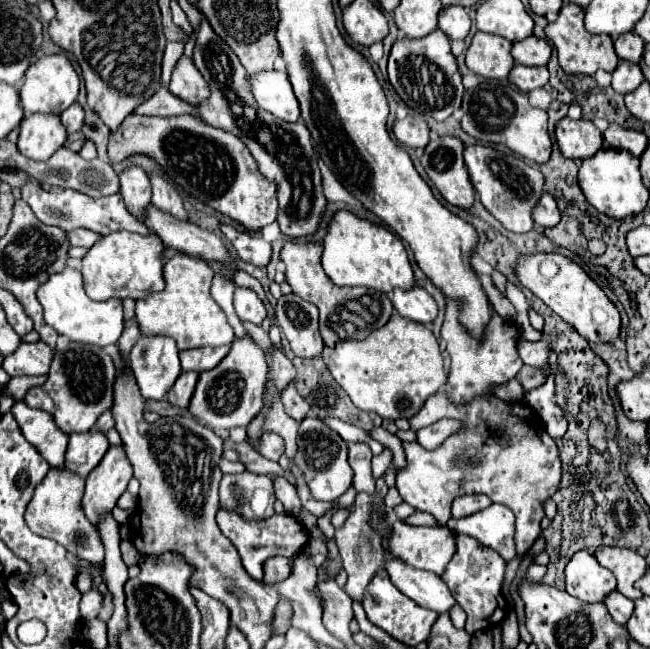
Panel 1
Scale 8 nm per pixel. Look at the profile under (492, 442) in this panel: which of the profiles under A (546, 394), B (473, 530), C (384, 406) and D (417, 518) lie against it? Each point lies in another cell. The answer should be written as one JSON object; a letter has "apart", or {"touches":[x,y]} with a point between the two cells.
{"A":{"touches":[538,421]},"B":{"touches":[514,523]},"C":{"touches":[434,393]},"D":{"touches":[430,514]}}

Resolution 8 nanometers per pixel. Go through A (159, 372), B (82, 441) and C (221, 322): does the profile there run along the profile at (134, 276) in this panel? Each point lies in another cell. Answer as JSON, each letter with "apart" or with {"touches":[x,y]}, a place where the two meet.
{"A":"apart","B":"apart","C":{"touches":[157,291]}}

